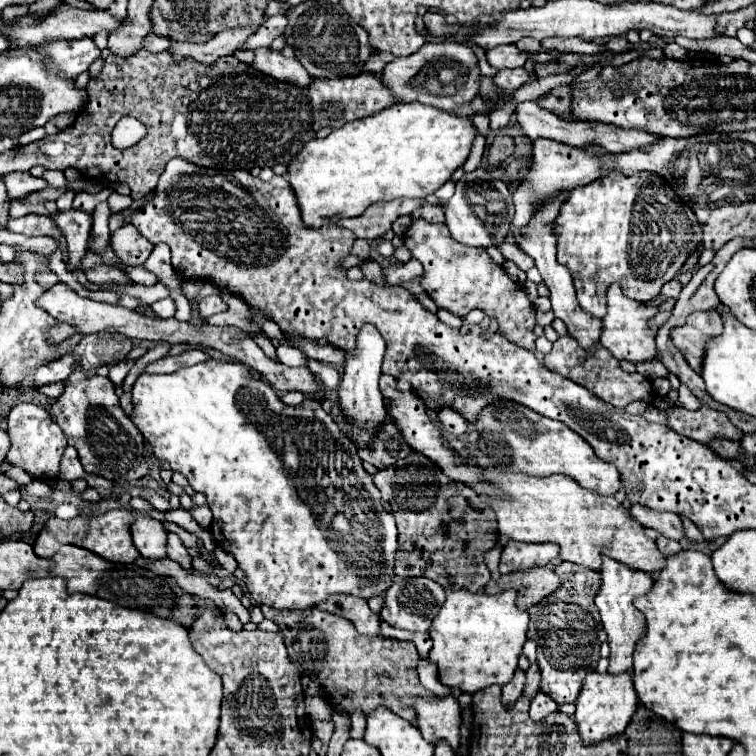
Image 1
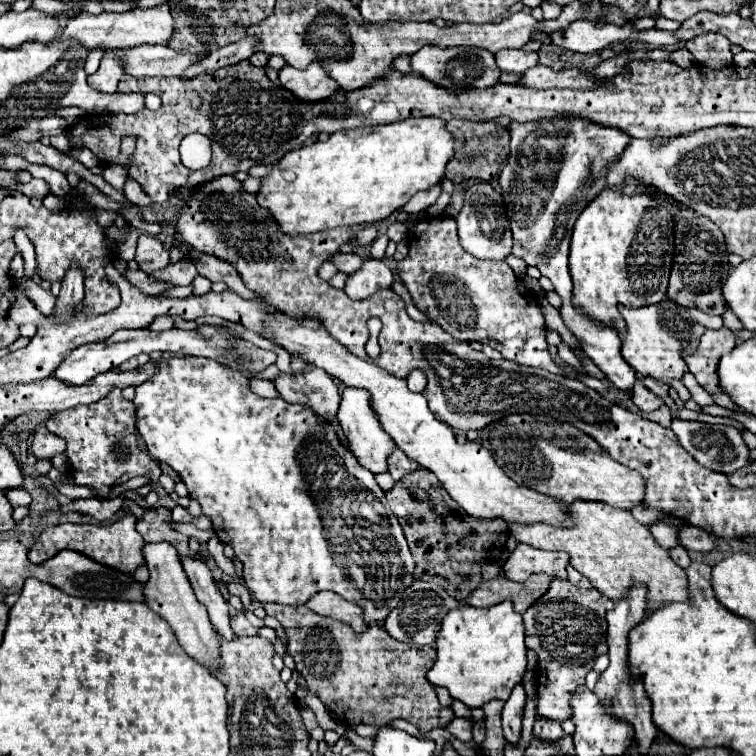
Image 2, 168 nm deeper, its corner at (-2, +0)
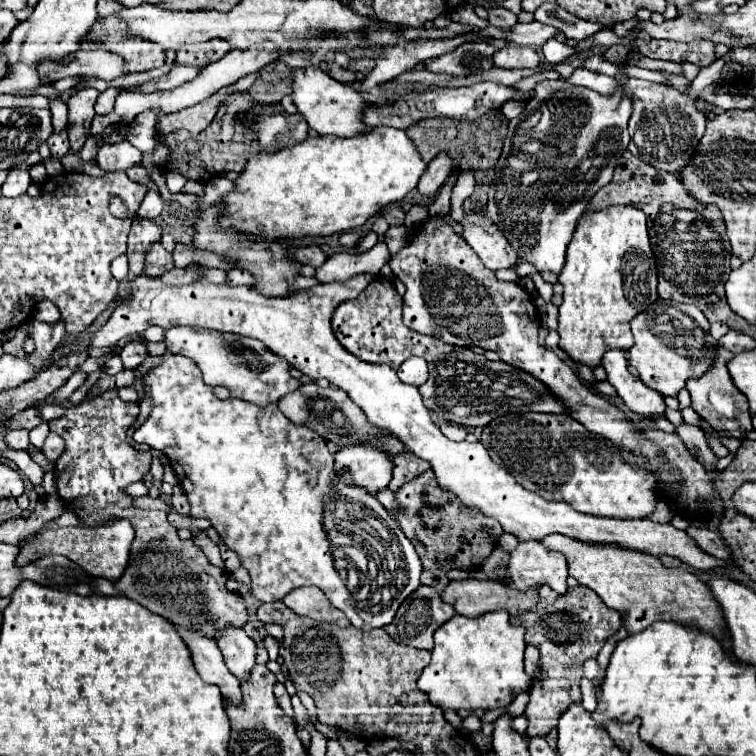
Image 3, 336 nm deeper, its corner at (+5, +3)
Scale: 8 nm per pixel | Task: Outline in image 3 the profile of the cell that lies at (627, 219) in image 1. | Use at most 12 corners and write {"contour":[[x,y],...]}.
{"contour":[[643,210],[585,212],[567,246],[559,346],[599,366],[657,300]]}

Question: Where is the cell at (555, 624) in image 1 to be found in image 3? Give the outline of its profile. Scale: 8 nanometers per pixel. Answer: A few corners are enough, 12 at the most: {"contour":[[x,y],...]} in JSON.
{"contour":[[585,586],[515,616],[541,660],[533,736],[581,698],[583,662],[621,626]]}

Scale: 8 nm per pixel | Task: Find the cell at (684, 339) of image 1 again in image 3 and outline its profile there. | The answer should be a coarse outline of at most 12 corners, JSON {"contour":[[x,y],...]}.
{"contour":[[729,350],[689,378],[691,408],[717,432],[737,436],[751,418],[747,398],[729,380]]}

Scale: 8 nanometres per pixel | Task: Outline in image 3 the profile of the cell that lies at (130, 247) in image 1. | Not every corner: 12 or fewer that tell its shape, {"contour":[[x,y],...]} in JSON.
{"contour":[[151,244],[145,252],[147,276],[161,276],[173,268],[171,254],[161,246]]}

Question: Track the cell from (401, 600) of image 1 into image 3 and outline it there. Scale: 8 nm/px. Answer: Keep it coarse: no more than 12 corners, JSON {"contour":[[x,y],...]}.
{"contour":[[431,586],[403,600],[385,632],[431,650],[433,632],[455,614]]}

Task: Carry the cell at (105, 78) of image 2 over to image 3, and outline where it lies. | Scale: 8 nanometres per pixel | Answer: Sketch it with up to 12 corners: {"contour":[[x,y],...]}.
{"contour":[[85,88],[71,96],[67,134],[73,152],[89,136],[99,90]]}

